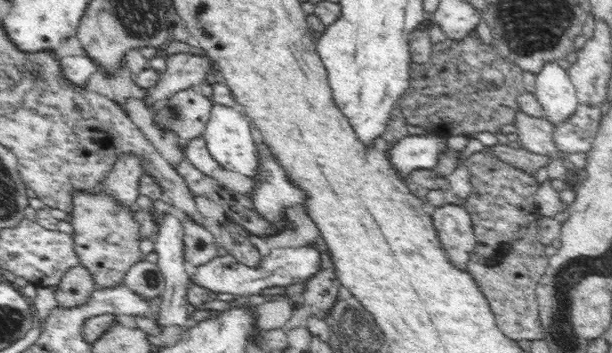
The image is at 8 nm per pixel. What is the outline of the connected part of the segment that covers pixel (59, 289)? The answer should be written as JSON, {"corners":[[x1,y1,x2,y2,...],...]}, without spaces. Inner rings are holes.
{"corners":[[78,264,62,275,60,283,54,287,54,296,58,300,58,307,73,308,84,305,90,294,97,288,90,270]]}

